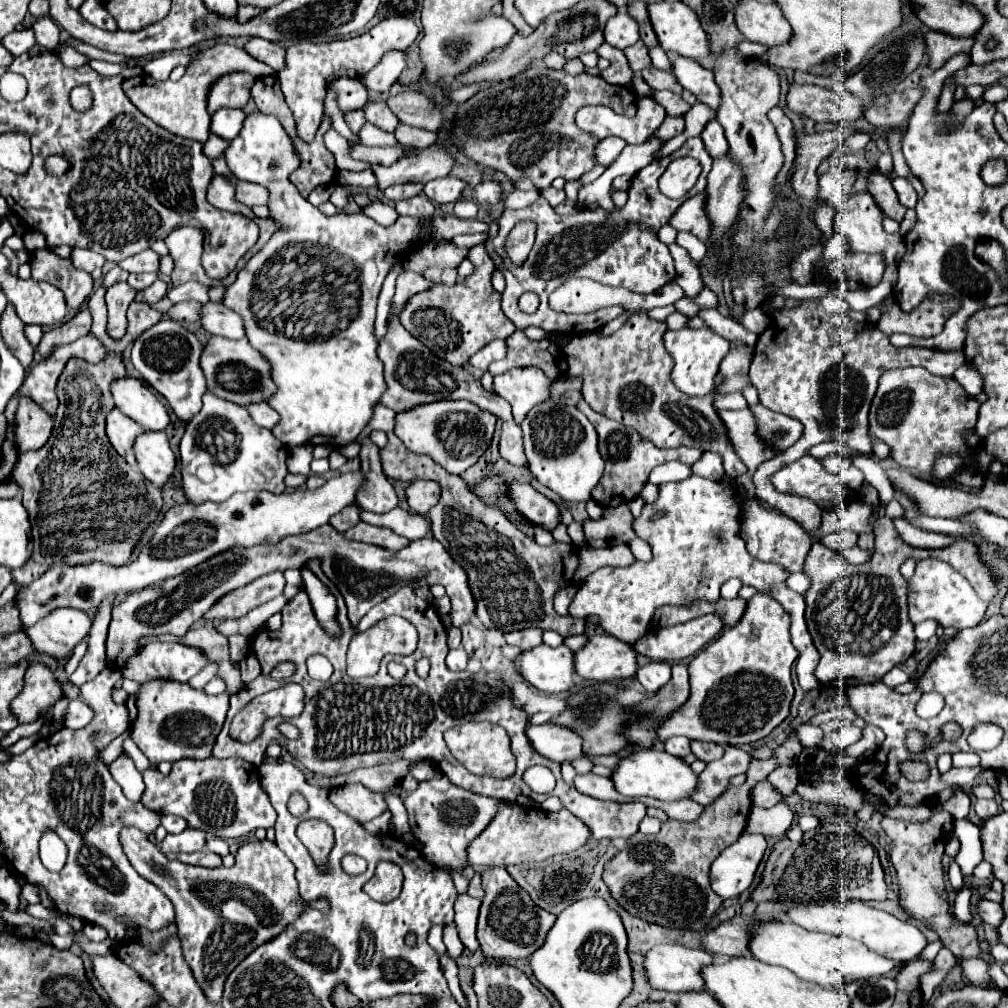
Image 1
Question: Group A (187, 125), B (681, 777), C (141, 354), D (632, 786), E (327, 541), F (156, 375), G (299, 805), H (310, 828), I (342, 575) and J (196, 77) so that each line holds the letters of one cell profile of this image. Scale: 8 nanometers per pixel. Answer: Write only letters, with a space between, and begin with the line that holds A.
A J
B D
C F
E I
G
H

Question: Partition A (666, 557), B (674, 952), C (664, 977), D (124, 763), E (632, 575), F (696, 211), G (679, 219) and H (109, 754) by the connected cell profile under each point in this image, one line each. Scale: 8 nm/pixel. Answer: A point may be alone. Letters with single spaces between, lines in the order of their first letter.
A E
B C
D
F G
H

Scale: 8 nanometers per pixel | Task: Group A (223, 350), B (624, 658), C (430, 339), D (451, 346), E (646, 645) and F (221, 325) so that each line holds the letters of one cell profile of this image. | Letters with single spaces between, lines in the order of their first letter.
A
B
C D
E
F

